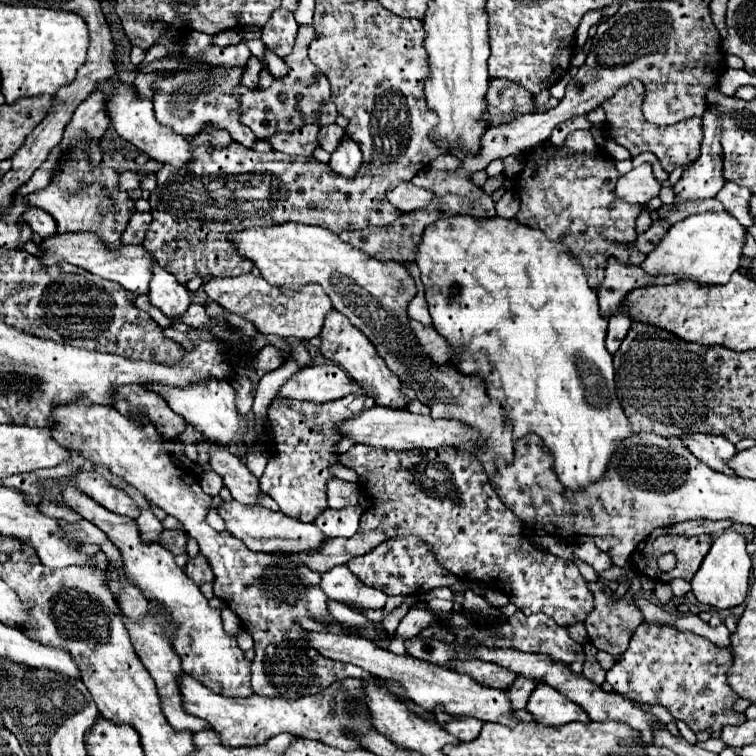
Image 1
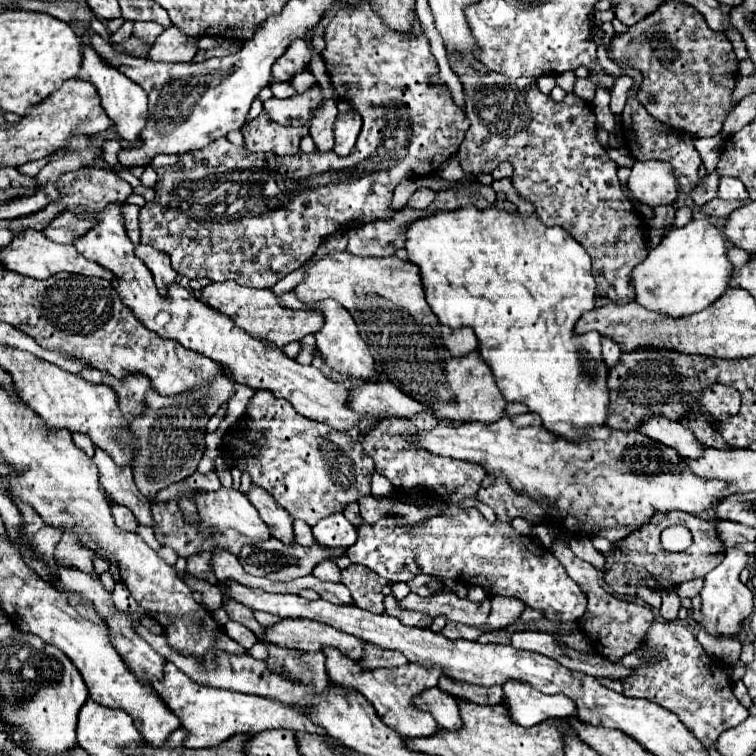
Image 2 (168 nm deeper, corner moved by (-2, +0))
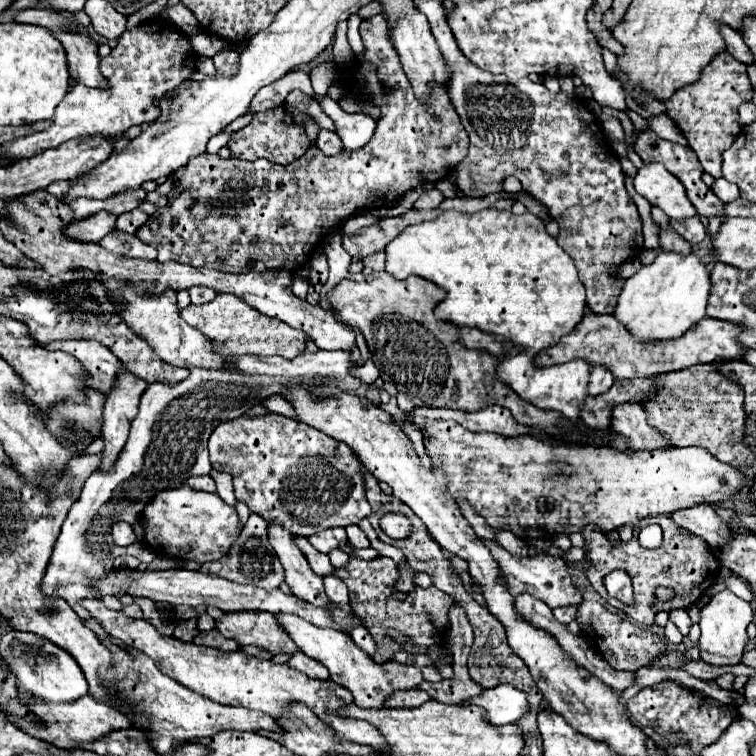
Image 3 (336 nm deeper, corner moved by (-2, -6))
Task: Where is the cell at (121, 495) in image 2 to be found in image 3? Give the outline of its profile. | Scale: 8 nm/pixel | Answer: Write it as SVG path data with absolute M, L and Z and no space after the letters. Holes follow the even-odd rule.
M122 370L106 398L104 404L104 426L102 426L102 440L106 442L104 448L104 460L100 468L108 468L118 458L120 450L126 444L128 428L132 420L138 414L138 404L142 392L148 388L148 382L142 382L142 378L130 374L128 370Z

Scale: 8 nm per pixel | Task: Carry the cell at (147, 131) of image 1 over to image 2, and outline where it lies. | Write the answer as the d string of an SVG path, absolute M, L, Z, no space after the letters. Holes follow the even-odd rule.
M88 46L82 48L82 68L80 68L78 80L90 80L96 86L102 108L110 116L118 136L130 144L140 142L140 134L144 130L146 116L148 116L148 94L142 92L142 88L138 88L138 84L132 82L128 76L124 76L120 70L114 70L114 68L102 64L100 56Z

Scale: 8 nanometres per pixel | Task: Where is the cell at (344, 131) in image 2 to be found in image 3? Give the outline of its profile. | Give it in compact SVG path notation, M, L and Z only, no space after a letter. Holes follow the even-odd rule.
M330 96L318 98L322 110L334 120L336 128L338 128L338 136L344 142L344 150L358 150L360 146L364 146L374 130L376 130L376 120L370 118L368 114L348 114L344 112Z

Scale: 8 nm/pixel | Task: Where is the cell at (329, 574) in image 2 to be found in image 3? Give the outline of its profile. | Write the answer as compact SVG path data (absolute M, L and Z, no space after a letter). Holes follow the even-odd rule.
M296 538L296 546L300 548L300 552L306 556L310 568L314 570L314 574L318 576L326 576L326 574L332 574L334 572L334 566L330 564L330 558L318 550L314 550L308 542L308 538Z

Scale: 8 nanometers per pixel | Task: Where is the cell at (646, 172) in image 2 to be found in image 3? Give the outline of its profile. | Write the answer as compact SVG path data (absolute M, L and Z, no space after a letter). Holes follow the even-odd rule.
M646 164L638 170L634 178L634 188L652 204L662 208L670 218L690 218L696 216L696 208L686 196L682 182L670 174L664 166Z

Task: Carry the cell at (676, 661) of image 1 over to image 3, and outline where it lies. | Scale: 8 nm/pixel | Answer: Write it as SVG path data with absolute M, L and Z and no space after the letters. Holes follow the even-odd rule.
M660 682L658 686L644 688L634 698L628 700L628 712L634 724L638 726L656 726L660 734L680 732L686 744L694 754L700 754L702 748L718 742L718 738L726 732L726 728L736 720L736 706L724 706L702 692L690 690L676 682Z

